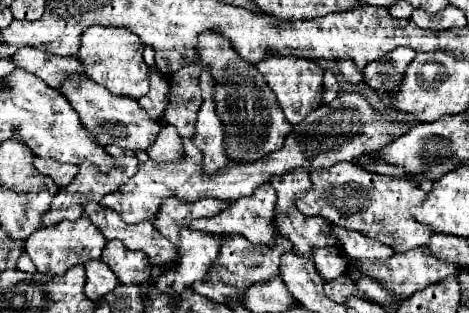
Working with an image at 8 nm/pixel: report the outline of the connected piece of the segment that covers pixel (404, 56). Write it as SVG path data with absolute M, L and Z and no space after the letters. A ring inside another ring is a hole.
M398 47L398 49L394 49L392 53L386 55L386 61L388 61L388 63L394 63L394 65L400 69L400 73L404 73L404 69L408 67L408 63L410 63L414 57L416 57L416 53L414 53L410 47Z

